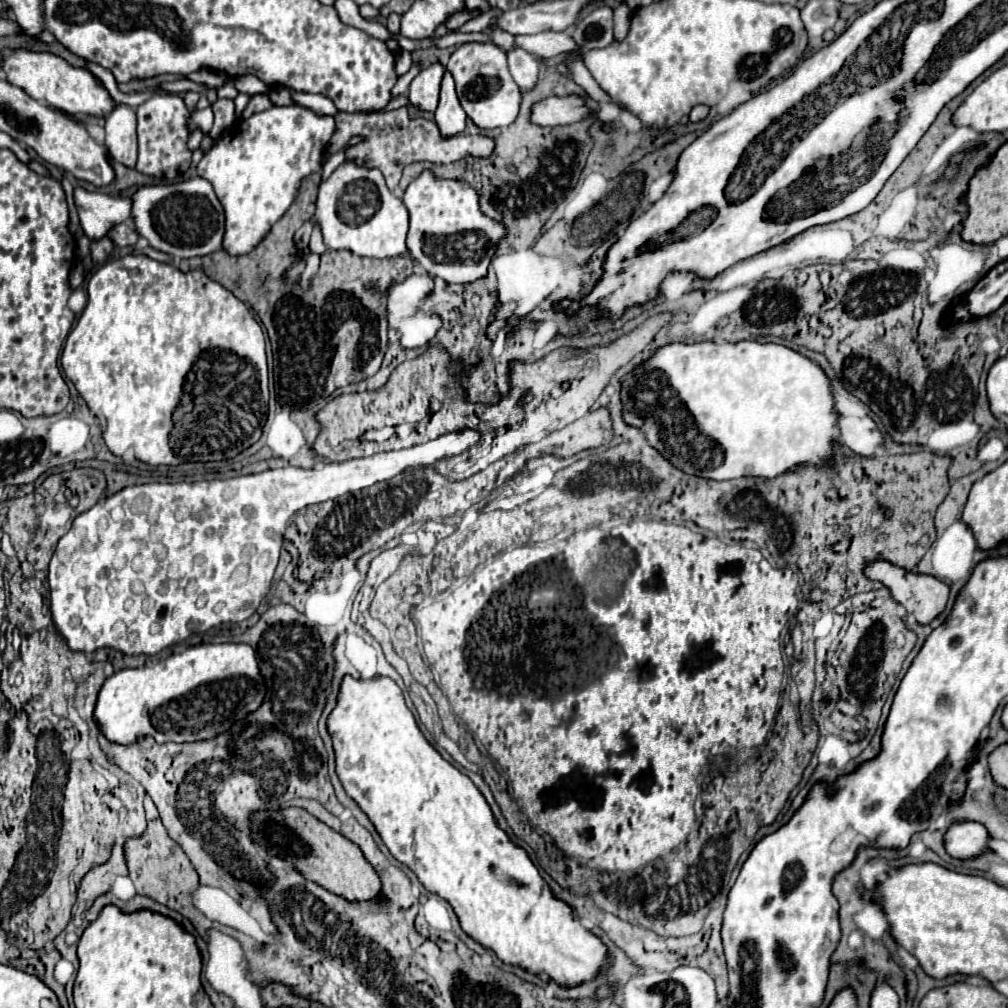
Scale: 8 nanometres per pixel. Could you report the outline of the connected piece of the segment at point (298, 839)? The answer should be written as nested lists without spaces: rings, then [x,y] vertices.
[[[286,808],[276,812],[256,812],[252,816],[252,832],[254,840],[266,852],[286,858],[296,864],[296,868],[316,884],[326,890],[350,900],[350,902],[366,902],[366,900],[386,900],[382,896],[382,880],[372,864],[366,860],[364,852],[358,844],[344,838],[340,832],[332,830],[312,814],[302,808]]]

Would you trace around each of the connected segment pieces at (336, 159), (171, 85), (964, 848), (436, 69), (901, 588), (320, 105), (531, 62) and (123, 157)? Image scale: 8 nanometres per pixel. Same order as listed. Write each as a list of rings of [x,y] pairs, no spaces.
[[[340,152],[340,154],[332,154],[332,156],[328,156],[328,160],[326,160],[324,168],[322,168],[322,180],[328,180],[328,176],[340,166],[340,160],[342,160],[342,158],[344,158],[342,152]]]
[[[189,79],[161,83],[156,87],[156,89],[162,89],[165,90],[166,92],[176,94],[185,94],[188,91],[195,91],[203,94],[209,90],[209,88],[204,84],[199,84]]]
[[[954,822],[944,836],[944,846],[952,858],[972,860],[982,856],[988,850],[988,840],[990,834],[982,824]]]
[[[432,64],[426,70],[422,70],[410,84],[410,94],[408,94],[410,104],[426,112],[436,112],[442,74],[444,74],[442,64]]]
[[[884,560],[868,564],[866,576],[870,576],[872,580],[880,580],[884,586],[888,586],[888,590],[892,592],[896,602],[900,602],[908,614],[914,614],[916,622],[922,626],[930,624],[946,608],[948,598],[950,598],[950,588],[942,580],[938,580],[934,576],[926,576],[926,574],[912,574],[912,572],[892,566],[890,562],[884,562]]]
[[[288,88],[290,91],[292,98],[298,102],[298,104],[302,104],[302,106],[306,106],[306,108],[312,108],[314,112],[318,112],[318,114],[328,114],[328,116],[334,116],[336,112],[338,112],[338,108],[334,106],[334,102],[330,100],[330,98],[326,98],[326,96],[322,96],[322,94],[308,94],[308,92],[297,92],[291,88]]]
[[[522,48],[508,52],[508,66],[522,92],[530,92],[536,86],[540,68],[538,68],[536,58],[530,52],[526,52]]]
[[[116,104],[114,112],[106,116],[106,146],[116,162],[130,168],[136,166],[136,154],[138,154],[136,152],[136,116],[134,116],[134,108],[130,108],[128,104]]]

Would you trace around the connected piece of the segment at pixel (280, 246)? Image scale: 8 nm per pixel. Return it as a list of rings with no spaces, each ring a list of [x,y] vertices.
[[[312,174],[302,182],[300,194],[292,204],[292,208],[284,214],[282,220],[278,220],[272,226],[270,234],[260,242],[260,246],[254,252],[236,258],[236,256],[228,256],[224,250],[218,250],[202,258],[202,270],[206,272],[206,276],[222,284],[240,300],[248,300],[248,304],[258,312],[260,320],[264,322],[274,352],[276,398],[278,404],[288,410],[312,410],[336,388],[364,380],[378,372],[388,344],[386,300],[382,300],[382,296],[374,296],[374,292],[366,292],[366,280],[378,280],[378,288],[390,288],[394,280],[406,280],[406,276],[412,274],[412,260],[408,256],[378,260],[378,258],[354,256],[352,252],[346,250],[326,250],[320,258],[320,268],[310,288],[304,288],[302,282],[288,284],[286,274],[290,266],[298,262],[300,256],[300,250],[294,242],[294,234],[306,220],[312,220],[314,216],[314,200],[318,196],[318,184],[320,184],[320,174]]]

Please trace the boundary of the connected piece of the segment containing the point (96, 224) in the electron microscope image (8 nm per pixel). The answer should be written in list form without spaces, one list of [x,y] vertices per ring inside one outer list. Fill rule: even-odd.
[[[76,188],[74,200],[82,230],[90,240],[106,238],[106,232],[110,232],[114,224],[126,222],[130,218],[130,198],[116,198],[110,194]]]

